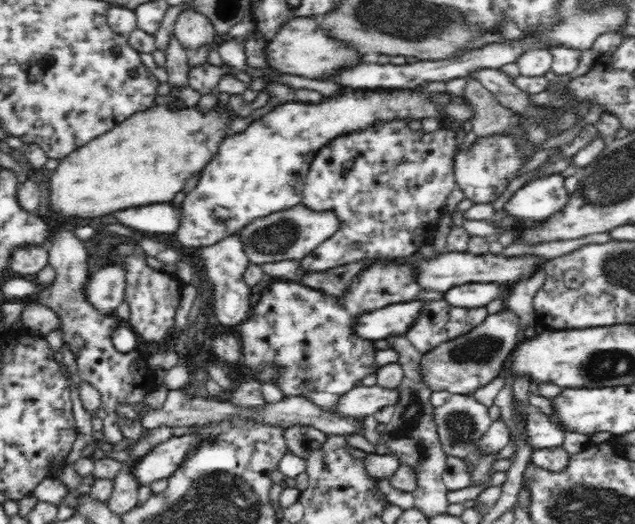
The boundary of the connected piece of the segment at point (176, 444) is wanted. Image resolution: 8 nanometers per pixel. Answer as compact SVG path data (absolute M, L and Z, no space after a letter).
M186 435L170 437L160 441L148 453L144 453L131 467L131 475L140 486L150 485L157 479L167 479L171 473L183 462L185 453L200 444L201 437Z

